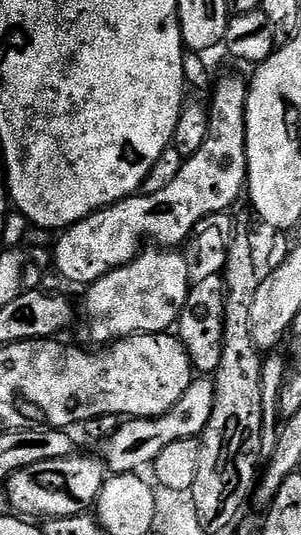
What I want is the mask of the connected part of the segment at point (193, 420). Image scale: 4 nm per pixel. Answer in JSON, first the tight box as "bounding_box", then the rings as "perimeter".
{"bounding_box":[102,377,215,475],"perimeter":[[[211,377],[192,378],[185,393],[165,414],[156,419],[127,419],[120,422],[117,433],[102,444],[102,462],[111,475],[130,475],[142,472],[143,466],[154,464],[155,459],[169,449],[175,441],[199,439],[203,430],[209,425],[209,417],[215,404],[215,381]]]}

